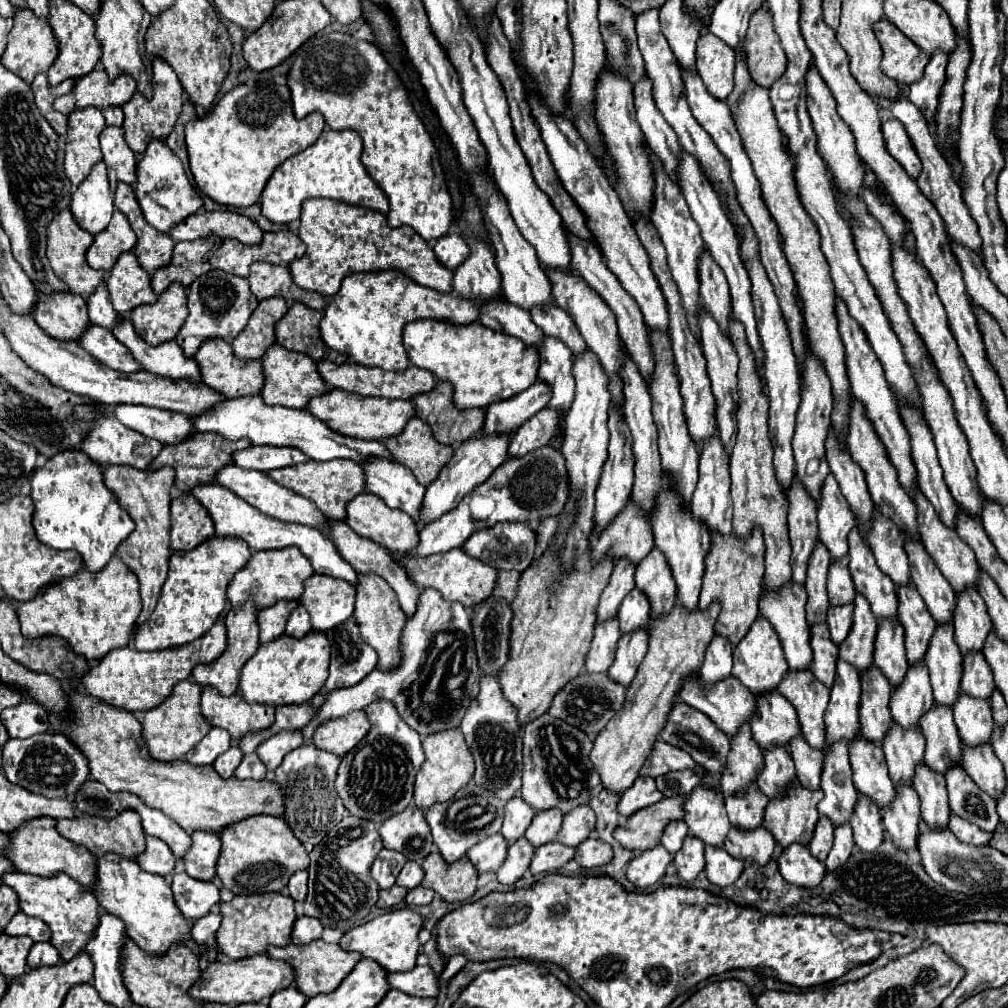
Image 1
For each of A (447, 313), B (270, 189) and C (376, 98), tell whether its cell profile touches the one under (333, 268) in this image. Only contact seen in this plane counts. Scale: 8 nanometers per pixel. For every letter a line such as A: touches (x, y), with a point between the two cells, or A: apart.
A: touches (394, 270)
B: touches (340, 202)
C: touches (408, 226)

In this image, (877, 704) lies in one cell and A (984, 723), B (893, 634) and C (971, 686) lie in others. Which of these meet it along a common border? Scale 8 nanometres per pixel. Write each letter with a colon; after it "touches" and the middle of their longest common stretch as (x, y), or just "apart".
A: apart
B: touches (883, 675)
C: apart

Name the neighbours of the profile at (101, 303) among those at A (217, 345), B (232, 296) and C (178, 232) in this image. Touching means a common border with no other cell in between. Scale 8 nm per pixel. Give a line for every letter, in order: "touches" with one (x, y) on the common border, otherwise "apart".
A: apart
B: apart
C: apart

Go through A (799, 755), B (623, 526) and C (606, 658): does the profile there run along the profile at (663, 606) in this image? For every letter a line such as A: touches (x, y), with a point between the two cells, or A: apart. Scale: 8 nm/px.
A: apart
B: touches (645, 556)
C: apart

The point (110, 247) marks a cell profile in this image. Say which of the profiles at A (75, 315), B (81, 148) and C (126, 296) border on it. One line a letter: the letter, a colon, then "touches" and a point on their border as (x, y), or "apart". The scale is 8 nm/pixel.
A: apart
B: apart
C: touches (119, 257)

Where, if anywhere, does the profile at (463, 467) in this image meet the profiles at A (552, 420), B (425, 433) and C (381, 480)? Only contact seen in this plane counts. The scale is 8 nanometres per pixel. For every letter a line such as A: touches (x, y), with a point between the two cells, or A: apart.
A: touches (508, 447)
B: touches (442, 467)
C: touches (420, 504)

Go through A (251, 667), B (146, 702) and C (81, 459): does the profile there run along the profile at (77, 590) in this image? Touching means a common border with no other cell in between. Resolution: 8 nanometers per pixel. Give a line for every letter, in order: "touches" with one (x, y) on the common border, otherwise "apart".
A: apart
B: touches (111, 650)
C: touches (101, 568)

